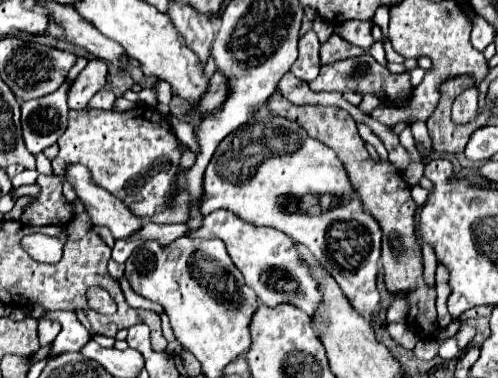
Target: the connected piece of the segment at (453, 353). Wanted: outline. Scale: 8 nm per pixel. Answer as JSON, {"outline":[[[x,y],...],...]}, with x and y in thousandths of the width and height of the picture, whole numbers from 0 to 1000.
{"outline":[[[916,894],[908,899],[896,899],[888,915],[884,915],[884,947],[892,947],[892,952],[916,952],[924,942],[924,926],[920,926],[920,915],[916,915]]]}

